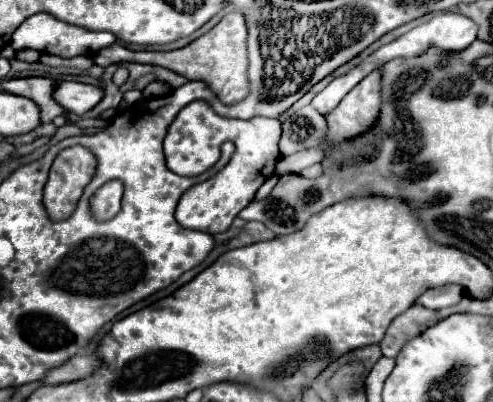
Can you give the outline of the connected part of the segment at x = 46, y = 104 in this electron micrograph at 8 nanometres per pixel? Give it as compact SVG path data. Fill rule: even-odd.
M18 78L18 80L4 82L6 92L26 96L38 104L40 114L42 114L42 122L52 122L56 116L64 116L64 114L68 116L68 110L64 110L52 98L56 86L58 86L58 82L50 80L50 78Z

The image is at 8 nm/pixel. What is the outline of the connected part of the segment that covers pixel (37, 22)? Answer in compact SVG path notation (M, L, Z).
M40 12L40 14L30 16L28 20L24 20L18 26L10 44L15 51L30 48L38 50L38 52L48 52L48 54L54 54L54 56L62 56L62 58L74 58L74 56L80 56L80 54L94 56L98 50L102 50L102 48L106 48L114 42L116 42L116 36L112 32L92 32L92 30L86 30L86 28L80 28L80 26L74 26L74 24L66 24L66 22L54 18L46 12Z

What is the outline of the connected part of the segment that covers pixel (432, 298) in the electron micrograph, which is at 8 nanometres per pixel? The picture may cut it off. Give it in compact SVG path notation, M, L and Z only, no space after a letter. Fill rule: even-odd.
M446 284L446 286L438 286L438 288L426 290L416 300L416 304L424 306L424 308L430 308L430 310L442 310L442 308L448 308L452 304L458 304L462 300L462 294L464 294L464 290L460 286Z

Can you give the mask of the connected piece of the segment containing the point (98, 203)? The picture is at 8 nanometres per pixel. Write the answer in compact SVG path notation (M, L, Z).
M112 180L104 184L94 196L92 196L92 212L98 220L108 220L120 210L120 200L122 200L122 182Z

